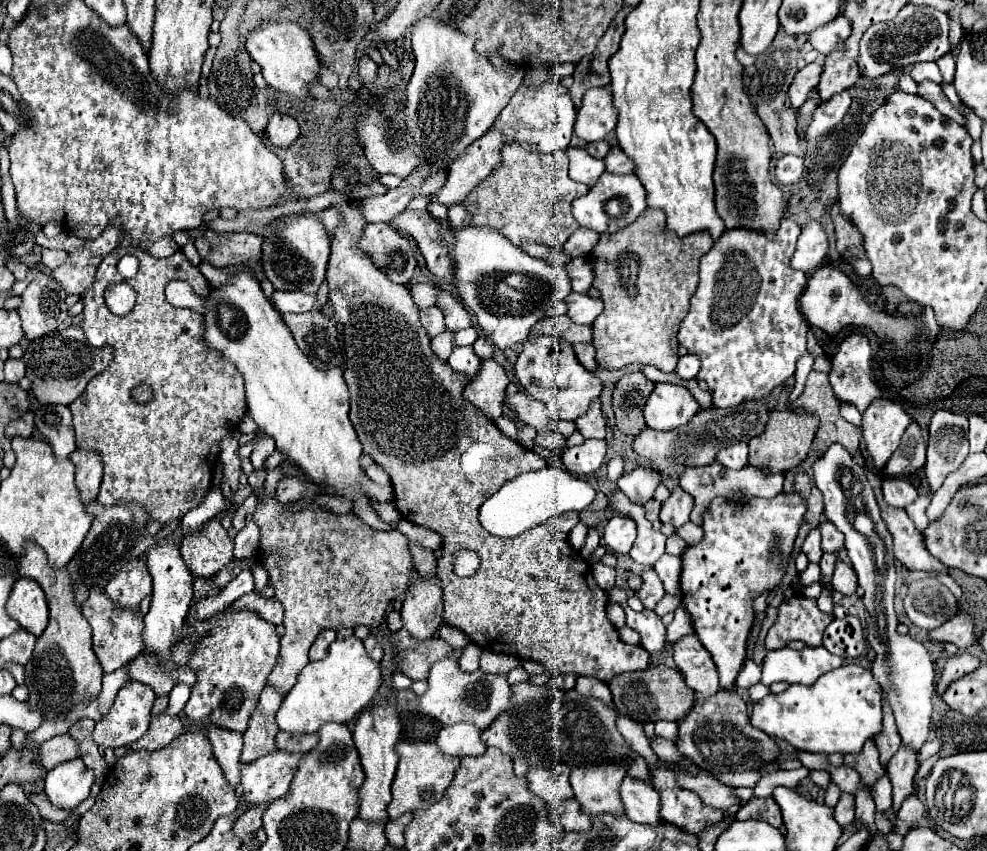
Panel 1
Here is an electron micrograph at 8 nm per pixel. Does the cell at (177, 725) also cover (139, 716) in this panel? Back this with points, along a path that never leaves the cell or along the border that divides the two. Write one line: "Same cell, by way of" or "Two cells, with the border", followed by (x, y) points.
Two cells, with the border (128, 746), (135, 742), (135, 740), (140, 740), (141, 736), (148, 732), (151, 708), (153, 707), (156, 695)

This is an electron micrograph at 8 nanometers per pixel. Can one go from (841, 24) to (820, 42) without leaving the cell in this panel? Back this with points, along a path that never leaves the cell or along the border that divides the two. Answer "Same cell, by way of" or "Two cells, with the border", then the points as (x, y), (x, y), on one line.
Same cell, by way of (829, 31)

